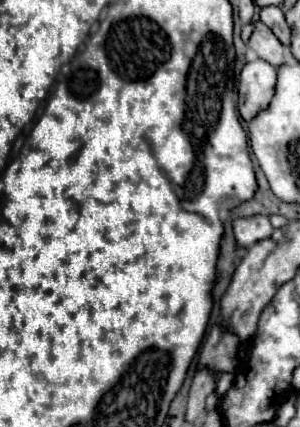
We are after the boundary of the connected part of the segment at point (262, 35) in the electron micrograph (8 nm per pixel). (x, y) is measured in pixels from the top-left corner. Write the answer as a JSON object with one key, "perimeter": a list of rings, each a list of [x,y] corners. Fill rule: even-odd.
{"perimeter":[[[253,23],[253,33],[247,45],[257,53],[259,59],[271,63],[273,67],[279,67],[283,63],[283,45],[281,41],[277,41],[273,31],[265,23]]]}

